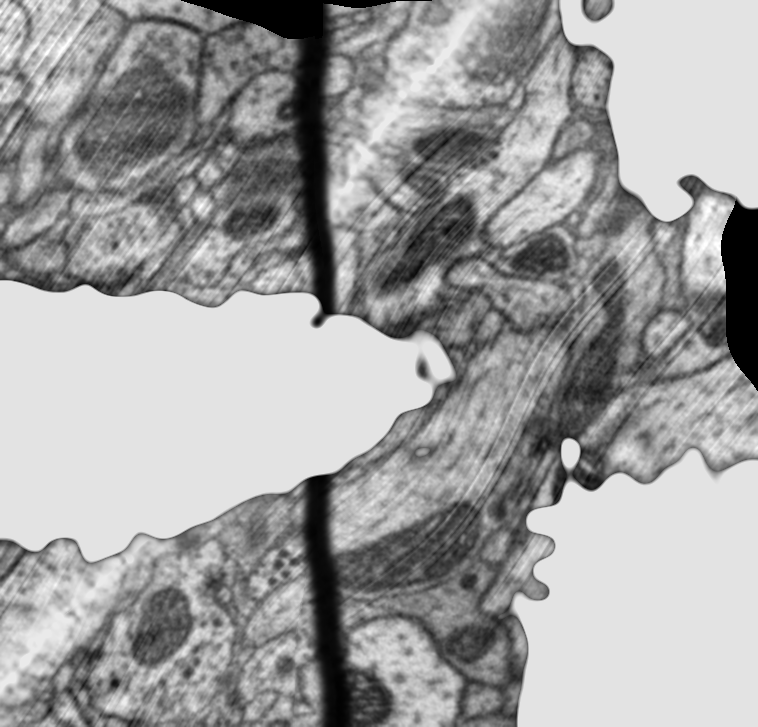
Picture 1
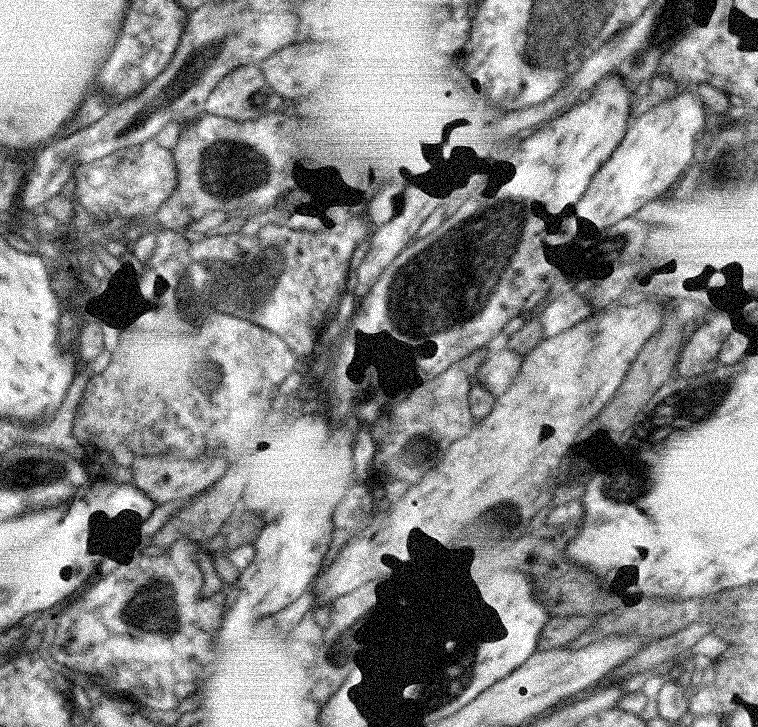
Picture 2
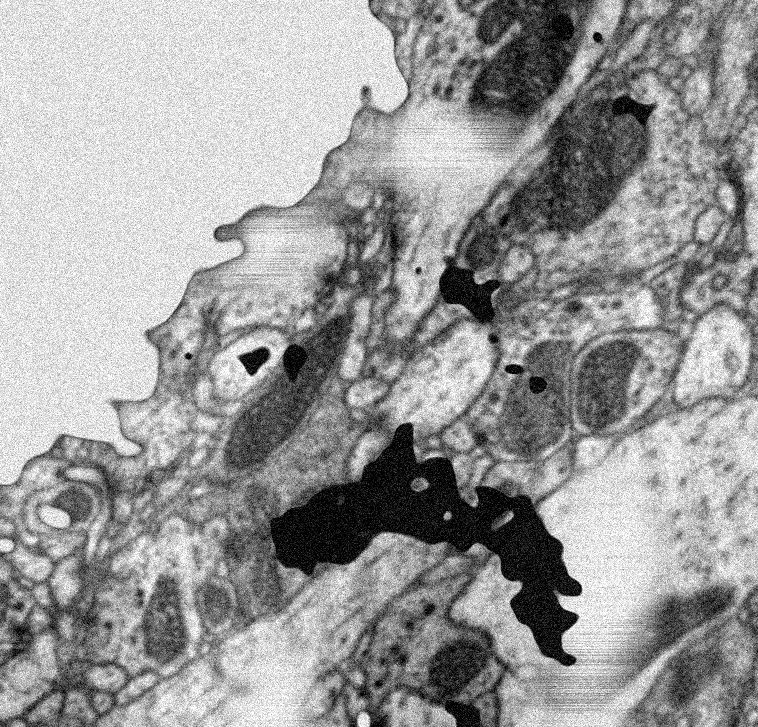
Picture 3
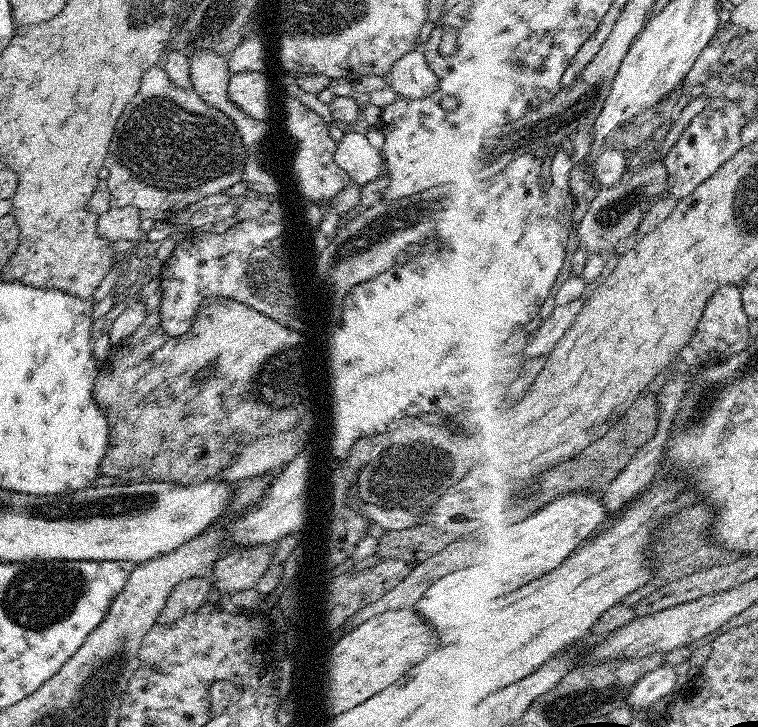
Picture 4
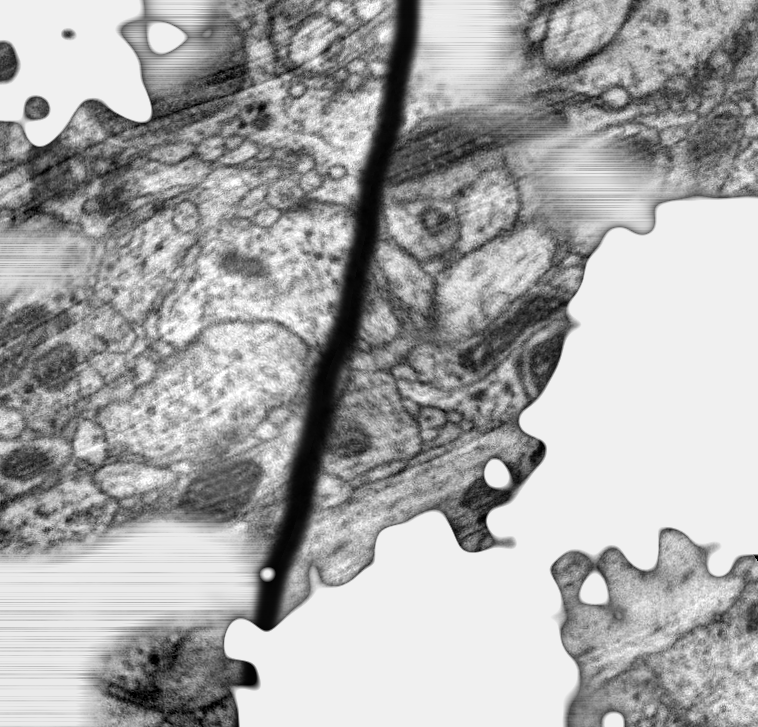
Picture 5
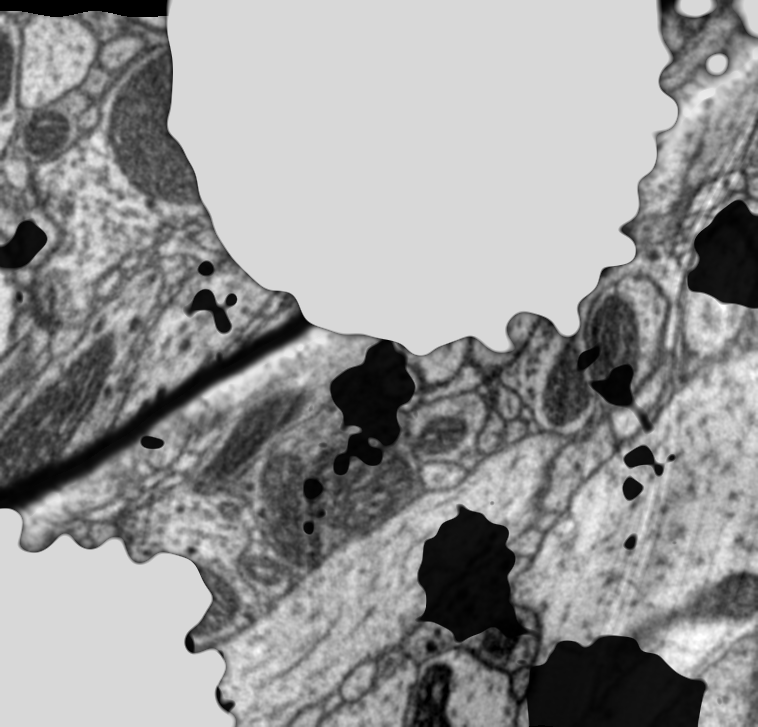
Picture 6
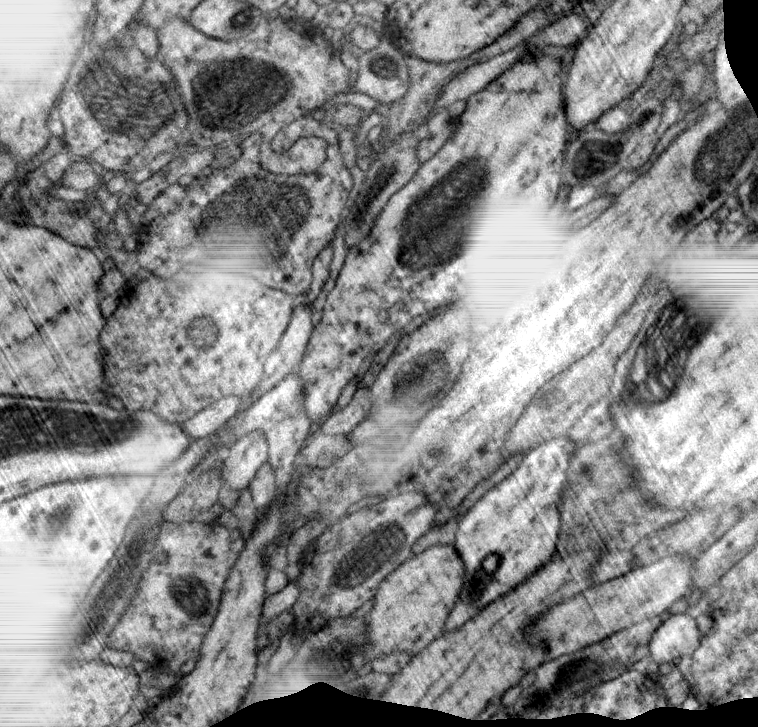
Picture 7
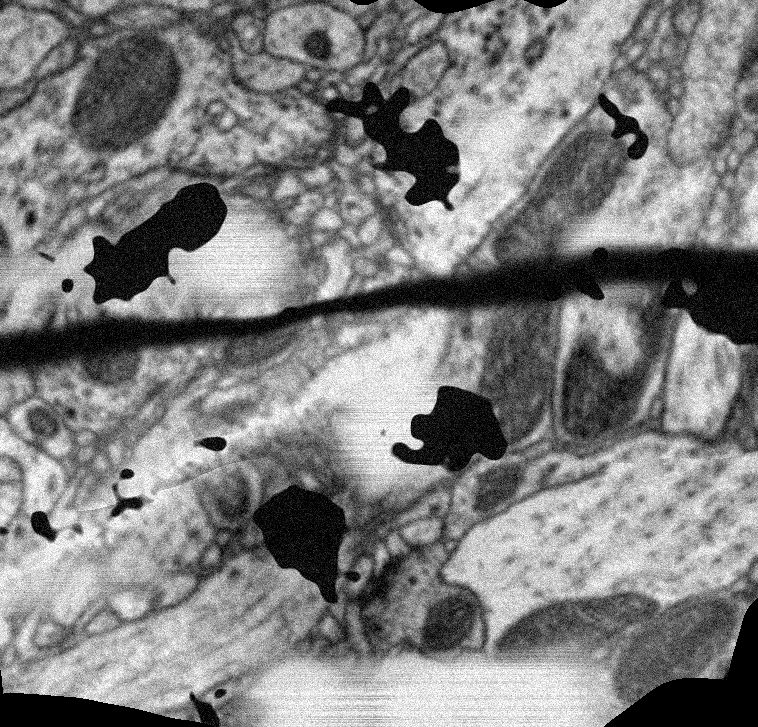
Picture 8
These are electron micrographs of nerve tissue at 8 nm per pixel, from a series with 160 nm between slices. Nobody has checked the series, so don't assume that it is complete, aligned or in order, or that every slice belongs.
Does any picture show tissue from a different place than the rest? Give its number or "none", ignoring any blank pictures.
none

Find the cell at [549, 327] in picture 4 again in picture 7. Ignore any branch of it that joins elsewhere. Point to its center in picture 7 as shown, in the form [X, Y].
[581, 218]

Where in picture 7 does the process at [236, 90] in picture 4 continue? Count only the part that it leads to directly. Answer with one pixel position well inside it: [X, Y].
[221, 16]

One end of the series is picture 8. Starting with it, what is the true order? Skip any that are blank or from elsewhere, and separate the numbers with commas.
8, 3, 6, 5, 1, 2, 7, 4

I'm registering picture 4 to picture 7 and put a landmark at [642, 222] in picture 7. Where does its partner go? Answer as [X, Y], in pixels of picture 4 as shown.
[654, 295]

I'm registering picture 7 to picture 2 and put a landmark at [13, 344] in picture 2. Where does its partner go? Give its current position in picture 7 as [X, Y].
[25, 308]

